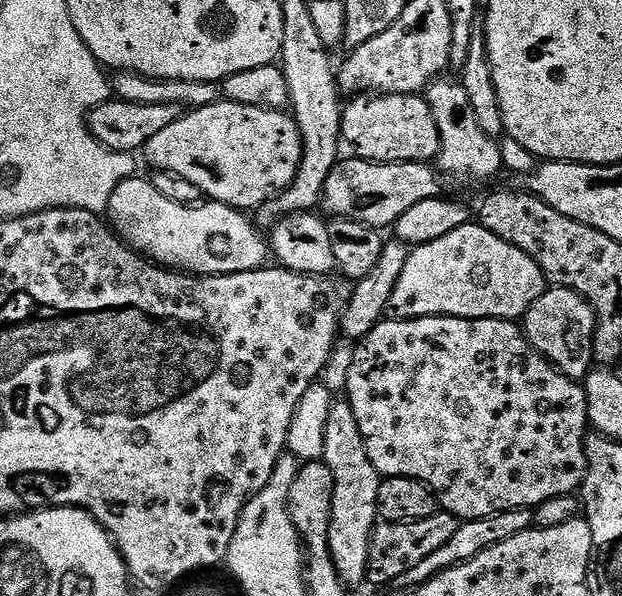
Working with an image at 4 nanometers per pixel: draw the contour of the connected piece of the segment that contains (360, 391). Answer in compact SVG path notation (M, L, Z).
M430 315L420 319L396 319L394 317L384 318L382 323L375 326L368 335L358 340L355 352L351 355L351 364L347 367L347 395L346 402L350 403L353 413L357 413L357 425L361 425L361 437L365 441L365 449L369 453L369 461L373 461L373 469L377 469L380 477L392 479L393 477L409 477L410 479L419 479L422 483L427 483L434 489L439 497L439 505L442 510L447 511L450 515L456 515L460 521L468 519L480 519L489 517L498 511L508 511L518 507L539 507L543 502L549 501L550 498L561 497L562 495L574 496L583 486L583 478L587 476L587 436L589 434L589 424L587 421L587 393L586 390L576 380L563 375L555 367L554 363L540 353L532 343L527 340L523 333L522 326L518 322L510 319L462 319L461 317L449 317L448 315Z

